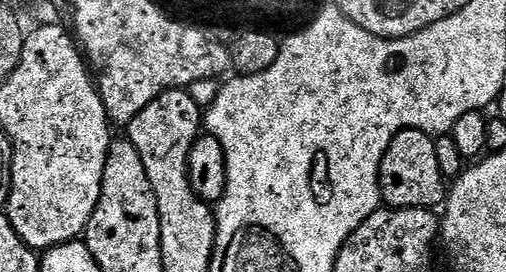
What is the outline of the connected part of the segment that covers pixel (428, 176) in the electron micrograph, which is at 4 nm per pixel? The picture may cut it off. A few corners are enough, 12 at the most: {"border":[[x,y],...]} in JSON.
{"border":[[402,129],[379,168],[393,209],[438,210],[448,178],[436,138]]}

